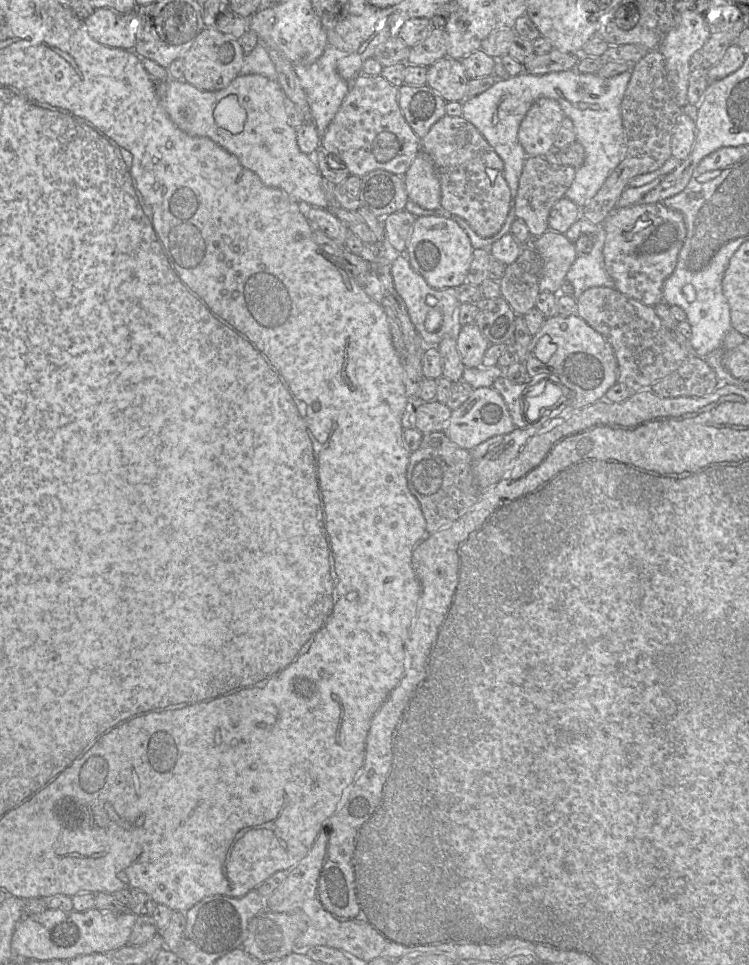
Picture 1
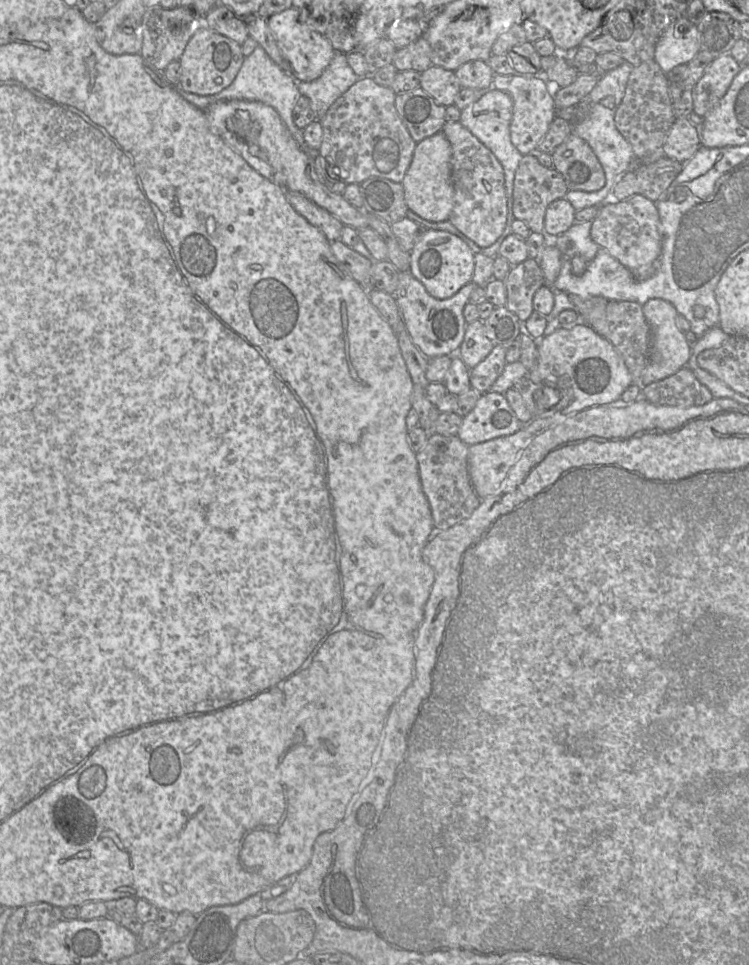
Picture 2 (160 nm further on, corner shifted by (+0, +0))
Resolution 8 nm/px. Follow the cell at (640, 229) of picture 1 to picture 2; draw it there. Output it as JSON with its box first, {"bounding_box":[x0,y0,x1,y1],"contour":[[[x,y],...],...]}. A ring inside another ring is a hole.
{"bounding_box":[590,195,662,280],"contour":[[[633,195],[623,200],[610,199],[599,207],[598,214],[592,220],[590,235],[600,248],[617,259],[637,280],[645,280],[654,273],[662,249],[659,213],[656,203],[643,195]]]}

